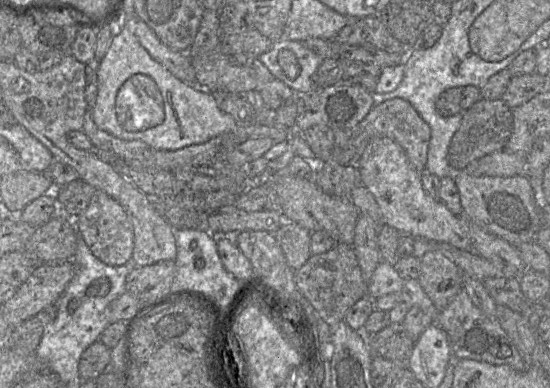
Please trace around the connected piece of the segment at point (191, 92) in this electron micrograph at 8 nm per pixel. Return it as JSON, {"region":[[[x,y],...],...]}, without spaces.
{"region":[[[127,25],[112,38],[97,70],[97,97],[92,118],[98,128],[124,140],[140,140],[150,148],[175,151],[231,133],[240,142],[254,137],[287,141],[293,131],[284,126],[238,124],[218,107],[217,96],[177,79],[155,61]]]}

